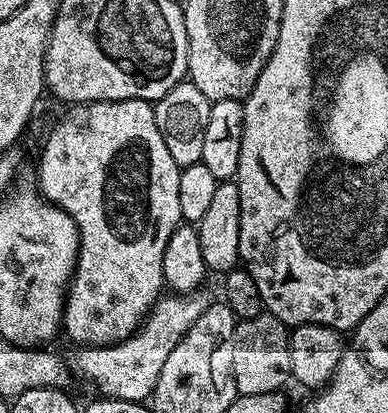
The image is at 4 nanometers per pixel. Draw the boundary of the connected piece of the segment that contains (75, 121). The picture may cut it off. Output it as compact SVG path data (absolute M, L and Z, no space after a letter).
M125 99L124 101L104 101L103 103L79 103L71 106L70 111L50 131L46 144L42 147L42 160L38 163L38 180L36 186L49 203L55 203L64 213L74 218L78 226L78 263L74 266L74 278L66 293L66 310L62 313L64 335L72 342L83 347L105 347L107 343L118 343L134 334L142 325L151 307L158 302L164 291L162 274L164 273L164 249L168 237L183 222L180 213L180 168L172 161L172 153L164 146L164 137L156 129L156 117L153 106L145 99Z

